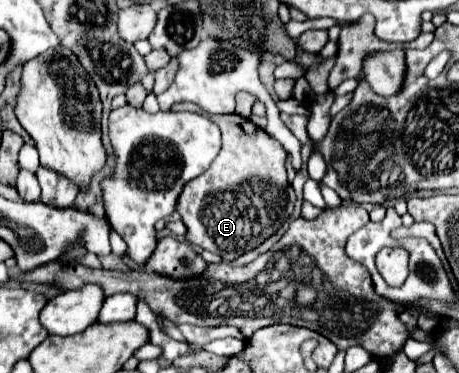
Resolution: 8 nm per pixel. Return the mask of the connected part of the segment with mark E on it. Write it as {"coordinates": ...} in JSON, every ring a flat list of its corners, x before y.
{"coordinates":[[236,113,225,116,209,114,209,120,213,120,221,130,221,140,223,140,221,150,205,174,185,184,183,194,179,196,177,212,181,214,181,220,187,226,185,238,189,244,215,252,225,262,233,262,241,254,257,248,263,240,267,240,281,228,281,224,293,212,295,192,285,174,287,152,275,138,271,138,263,128,255,126,249,118,243,118]]}

